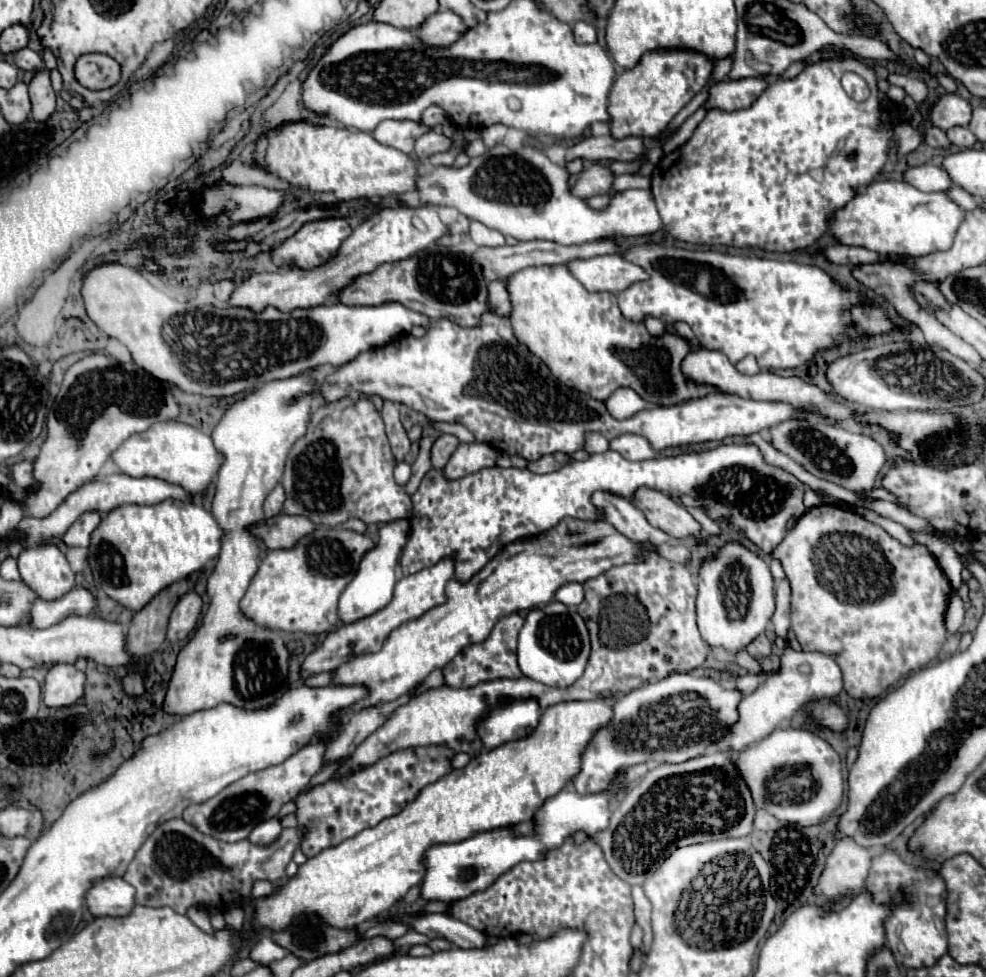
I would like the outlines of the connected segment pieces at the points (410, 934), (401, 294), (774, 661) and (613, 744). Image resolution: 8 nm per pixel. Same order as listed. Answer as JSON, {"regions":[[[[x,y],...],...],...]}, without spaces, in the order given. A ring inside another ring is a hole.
{"regions":[[[[409,929],[401,939],[395,939],[395,945],[397,947],[413,947],[413,945],[419,945],[419,943],[429,943],[429,937],[427,935],[421,935],[421,933],[415,933],[413,929]]],[[[433,245],[415,257],[383,263],[375,271],[355,277],[345,285],[337,297],[343,305],[381,305],[383,301],[399,301],[409,309],[419,309],[419,313],[435,319],[449,319],[463,327],[479,325],[479,317],[489,309],[487,305],[487,283],[479,265],[475,265],[467,255],[451,253],[443,245]],[[449,265],[455,277],[449,277]]],[[[771,653],[771,655],[763,657],[763,659],[757,659],[757,661],[759,661],[759,665],[761,665],[761,669],[765,673],[773,673],[775,669],[779,669],[779,655],[775,655],[775,653]]],[[[671,671],[655,683],[633,689],[613,703],[611,723],[595,731],[583,751],[581,771],[573,777],[571,785],[579,793],[597,793],[627,767],[647,761],[683,763],[701,757],[709,745],[721,739],[729,727],[737,723],[737,705],[741,699],[743,693],[739,689],[725,689],[719,681],[695,675],[693,671]]]]}

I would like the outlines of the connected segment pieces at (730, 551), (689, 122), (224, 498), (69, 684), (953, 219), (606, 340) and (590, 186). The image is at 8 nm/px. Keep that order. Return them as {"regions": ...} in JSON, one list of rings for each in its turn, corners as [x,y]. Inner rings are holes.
{"regions":[[[[727,541],[713,557],[705,559],[699,567],[697,577],[697,625],[701,631],[701,637],[711,647],[725,647],[729,651],[745,649],[747,643],[751,643],[757,635],[761,635],[775,611],[775,581],[769,571],[767,561],[753,549],[741,545],[739,541]]],[[[701,106],[693,115],[691,115],[678,129],[678,131],[663,145],[664,154],[671,153],[686,143],[697,125],[702,121],[707,113],[705,107]]],[[[313,369],[289,379],[267,381],[257,391],[235,401],[213,431],[215,449],[223,455],[217,473],[213,515],[225,531],[225,539],[215,571],[207,583],[207,593],[211,597],[209,611],[195,637],[177,657],[169,691],[165,695],[167,713],[187,715],[211,709],[223,701],[243,705],[245,709],[259,709],[259,705],[271,705],[275,697],[281,697],[289,689],[289,653],[281,633],[259,627],[247,619],[239,611],[239,601],[259,567],[261,551],[261,541],[251,537],[247,527],[265,521],[263,501],[281,481],[291,445],[307,433],[311,403],[317,391],[319,381],[313,377]],[[227,633],[235,633],[235,637],[221,641]]],[[[57,663],[45,675],[43,701],[51,709],[71,705],[71,701],[83,697],[83,687],[85,687],[83,671],[69,663]]],[[[873,181],[865,191],[855,191],[855,197],[845,207],[833,211],[827,229],[841,245],[865,247],[887,255],[921,257],[949,249],[961,221],[963,209],[947,199],[945,193],[923,193],[905,181]]],[[[541,265],[521,269],[507,279],[507,293],[511,301],[509,319],[515,337],[519,339],[519,343],[527,345],[527,349],[535,357],[539,357],[561,383],[571,389],[587,393],[597,401],[607,401],[607,397],[615,389],[631,385],[631,389],[635,389],[647,403],[657,403],[665,407],[687,399],[705,397],[707,393],[717,391],[715,387],[689,383],[683,377],[681,361],[691,351],[691,345],[683,337],[675,333],[665,333],[661,337],[649,335],[643,323],[627,321],[621,315],[613,293],[587,293],[587,289],[583,289],[583,285],[569,273],[565,265]]],[[[595,163],[589,169],[585,169],[583,173],[569,175],[569,191],[581,199],[603,195],[611,191],[611,179],[613,175],[609,173],[609,169]]]]}

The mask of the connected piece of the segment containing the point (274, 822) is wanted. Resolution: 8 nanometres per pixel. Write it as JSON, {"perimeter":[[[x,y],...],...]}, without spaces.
{"perimeter":[[[273,817],[273,819],[267,819],[263,823],[259,823],[251,835],[249,835],[249,841],[255,843],[255,845],[269,845],[271,841],[275,841],[281,833],[281,825],[279,825],[279,819]]]}

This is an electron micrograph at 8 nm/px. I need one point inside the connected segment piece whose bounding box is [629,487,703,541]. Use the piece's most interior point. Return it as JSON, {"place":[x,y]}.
{"place":[662,512]}

